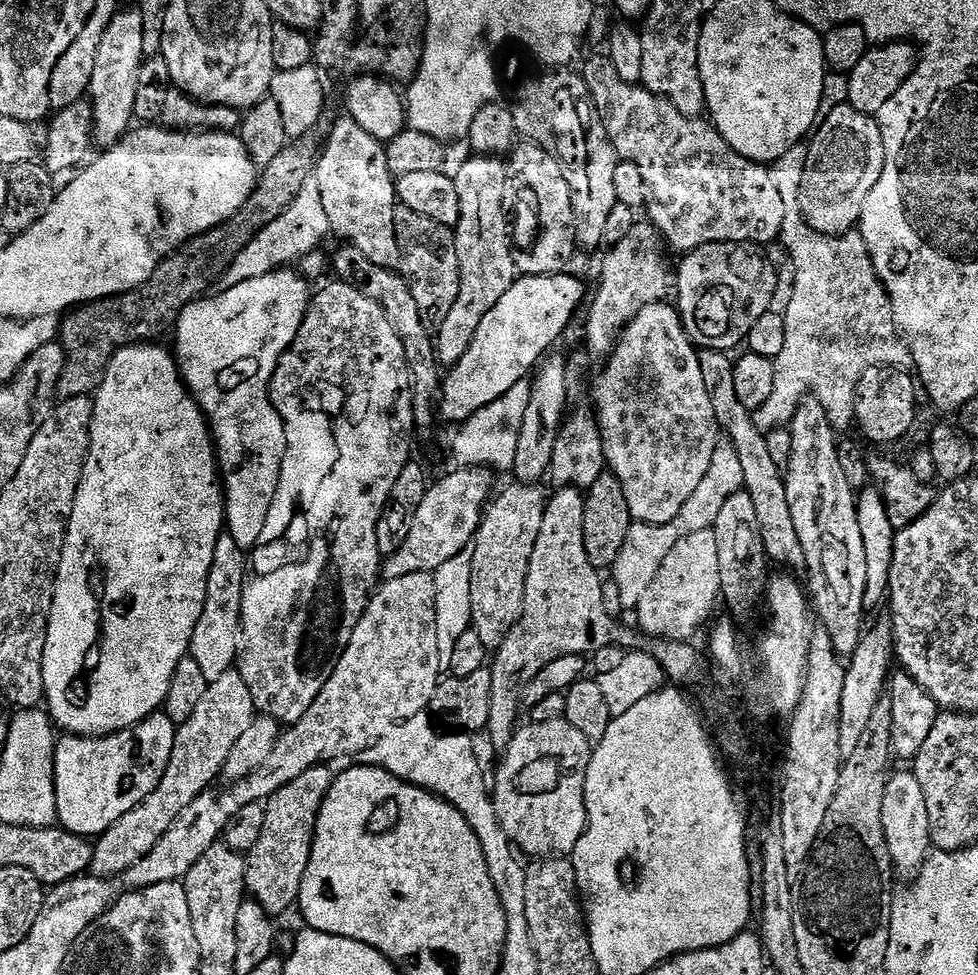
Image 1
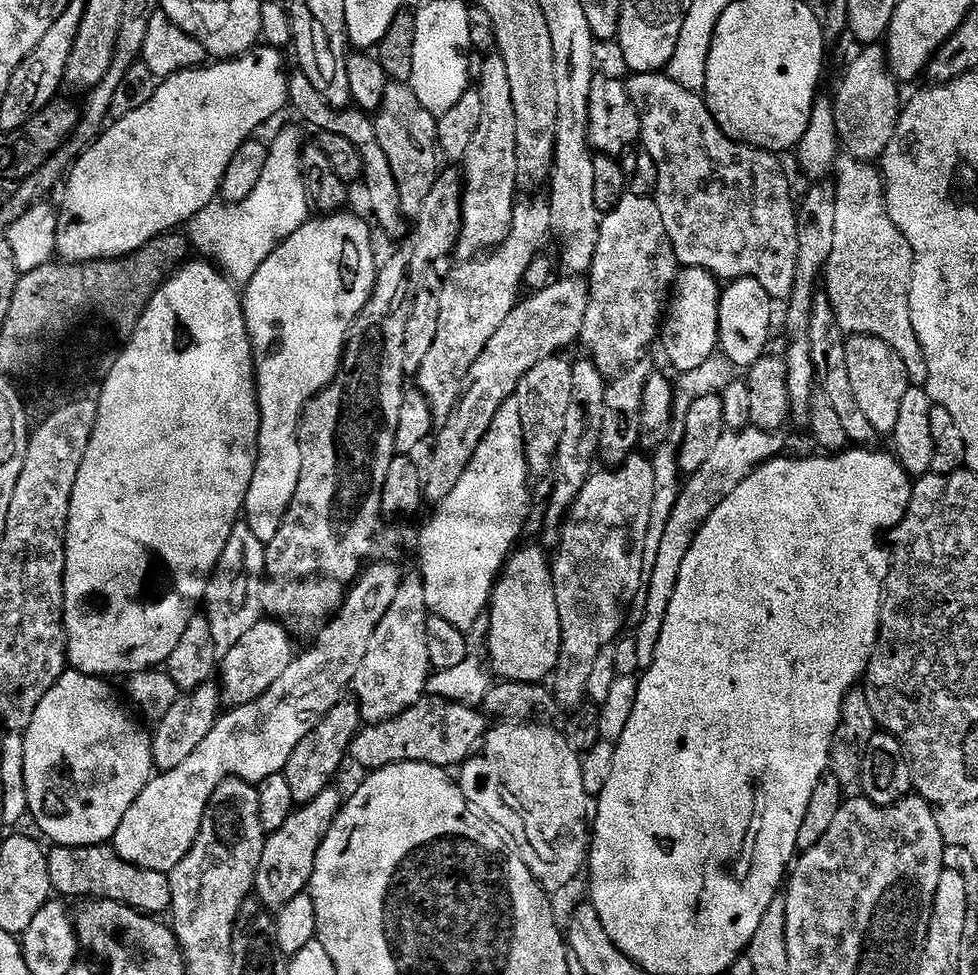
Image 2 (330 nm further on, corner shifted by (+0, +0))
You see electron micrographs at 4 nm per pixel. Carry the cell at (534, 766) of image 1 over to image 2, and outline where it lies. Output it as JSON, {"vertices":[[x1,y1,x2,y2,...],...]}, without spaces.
{"vertices":[[501,723,485,735,482,747,459,769,458,775,469,804,510,838,522,862,545,890,564,888,579,872,581,875,590,847,590,798,586,786,582,786,581,757,566,742,563,731,554,729,543,724]]}

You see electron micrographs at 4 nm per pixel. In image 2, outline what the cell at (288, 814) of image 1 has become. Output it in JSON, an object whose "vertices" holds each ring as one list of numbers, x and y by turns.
{"vertices":[[345,698,325,714,322,722,318,722,318,726,314,726,314,730,306,734,302,742,298,742,290,762,282,773,286,782,290,782,290,794,294,794,297,806,308,804,314,798,318,798,318,794,322,794,322,790,329,788,335,781,332,779,335,778,336,771,343,766,344,760,346,764,348,748,352,744,352,739,360,733,361,727,359,703,355,699]]}

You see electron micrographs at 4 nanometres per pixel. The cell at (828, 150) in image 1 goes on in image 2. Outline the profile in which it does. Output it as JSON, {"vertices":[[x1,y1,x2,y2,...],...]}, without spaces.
{"vertices":[[880,44,865,46,854,66,844,68,842,74,844,81,834,95,836,135,847,155,865,162,879,161,894,138,902,111,901,85,888,70,887,51]]}

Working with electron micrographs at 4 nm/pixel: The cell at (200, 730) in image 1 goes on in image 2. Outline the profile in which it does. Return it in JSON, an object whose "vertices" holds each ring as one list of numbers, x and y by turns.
{"vertices":[[261,619,242,637,242,642,223,653,218,664,218,687,220,699,229,709,241,708,243,704,254,704,259,696,266,694,294,659,293,637,283,624,271,619]]}

